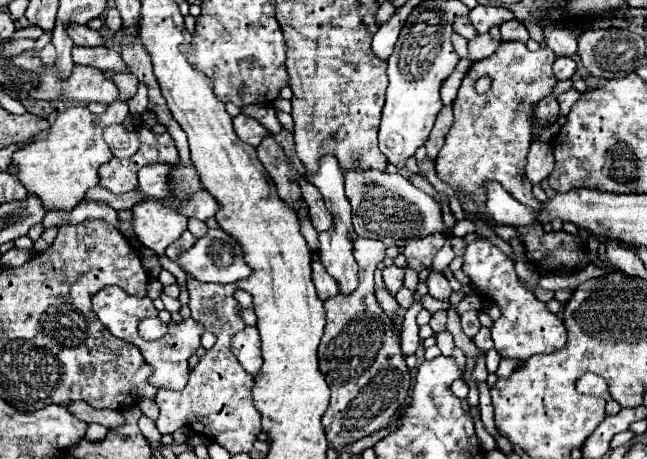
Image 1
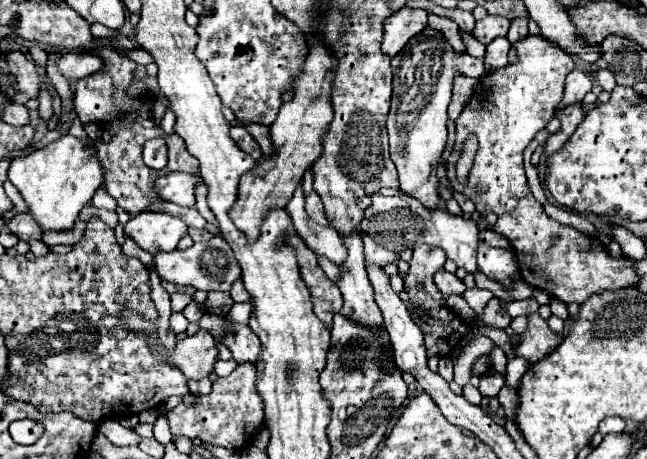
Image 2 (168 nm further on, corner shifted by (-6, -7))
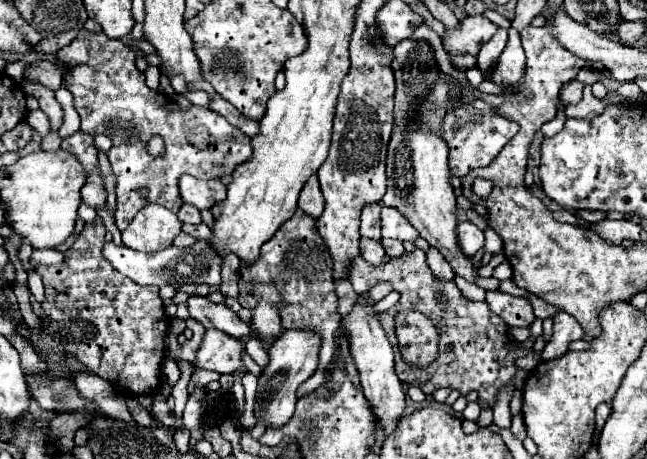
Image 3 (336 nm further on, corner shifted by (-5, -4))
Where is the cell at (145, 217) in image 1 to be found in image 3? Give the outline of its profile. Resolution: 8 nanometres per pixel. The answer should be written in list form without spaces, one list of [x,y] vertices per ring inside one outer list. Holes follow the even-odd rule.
[[[148,204],[134,216],[130,226],[122,232],[122,242],[132,250],[154,252],[168,248],[180,232],[182,222],[172,210]]]

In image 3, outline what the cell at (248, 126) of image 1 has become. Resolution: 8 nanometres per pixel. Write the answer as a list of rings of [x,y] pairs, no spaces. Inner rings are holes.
[[[82,30],[78,32],[78,36],[58,52],[58,60],[60,62],[66,62],[66,60],[76,60],[76,62],[70,62],[66,66],[66,88],[74,94],[74,106],[76,106],[76,112],[80,114],[80,120],[82,120],[82,126],[80,130],[86,132],[86,134],[106,134],[108,138],[112,138],[112,148],[108,150],[108,160],[112,164],[112,172],[116,176],[116,196],[118,196],[118,202],[116,202],[116,214],[114,214],[114,220],[116,220],[116,226],[118,230],[126,230],[128,224],[132,222],[132,218],[136,216],[138,210],[142,210],[146,204],[162,204],[162,206],[168,206],[172,212],[176,212],[180,206],[182,206],[182,200],[178,196],[178,176],[182,174],[194,174],[196,178],[214,178],[214,176],[208,176],[212,172],[216,172],[210,164],[214,162],[220,162],[222,164],[222,176],[230,176],[232,170],[242,164],[244,160],[248,160],[252,156],[252,146],[250,146],[250,138],[240,132],[238,128],[234,128],[232,124],[228,124],[222,116],[218,116],[216,112],[208,110],[208,108],[200,108],[200,106],[192,106],[188,110],[180,110],[178,104],[170,102],[166,96],[150,90],[144,82],[144,74],[136,68],[136,54],[132,48],[128,48],[124,42],[120,40],[114,40],[114,38],[108,38],[106,34],[94,34],[94,32],[88,32],[88,30]],[[152,134],[160,134],[166,142],[166,152],[160,156],[160,158],[152,158],[148,152],[146,152],[146,142]],[[198,152],[206,152],[206,154],[212,154],[212,156],[206,156],[206,162],[200,162],[200,156]],[[142,188],[148,188],[148,198],[144,200],[140,190]]]

